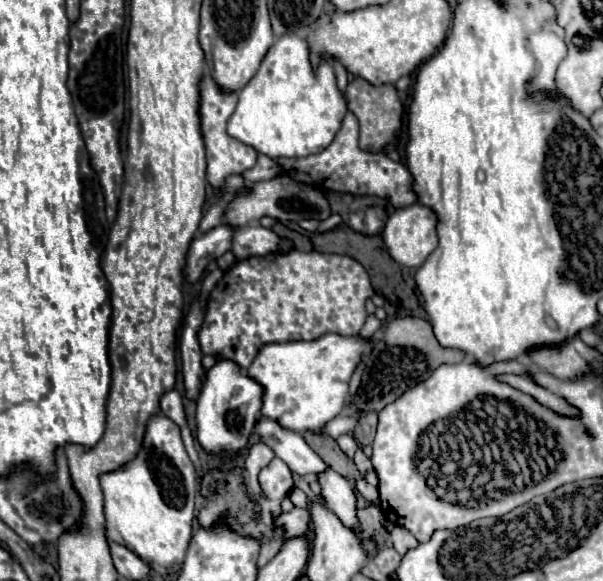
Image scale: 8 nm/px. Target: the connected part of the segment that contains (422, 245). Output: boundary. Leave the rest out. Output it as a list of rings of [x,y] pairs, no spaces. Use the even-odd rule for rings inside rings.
[[[415,202],[413,206],[405,206],[395,210],[383,230],[383,242],[391,254],[391,258],[407,268],[419,268],[437,248],[437,234],[435,234],[435,214]]]

